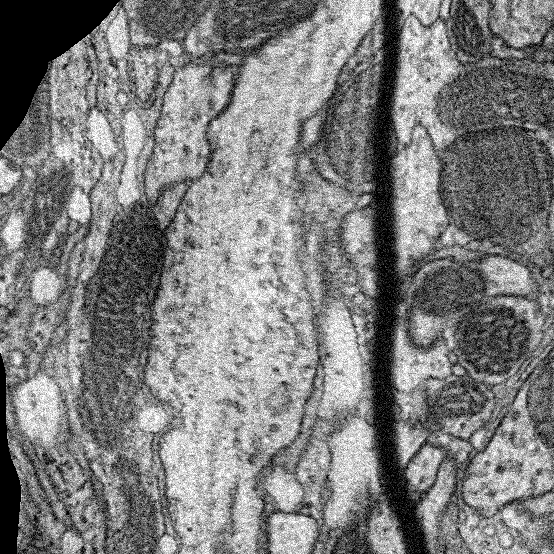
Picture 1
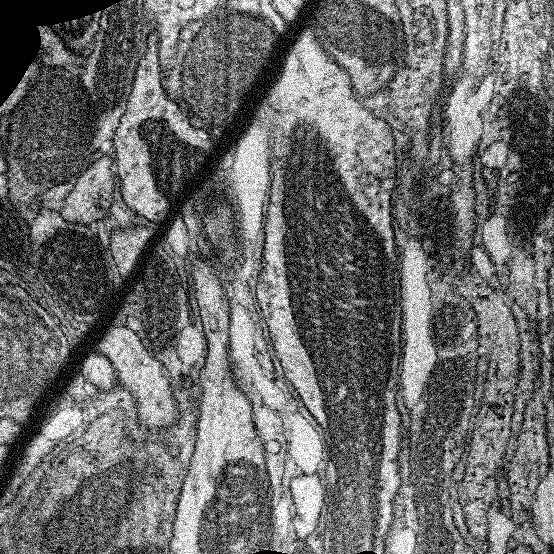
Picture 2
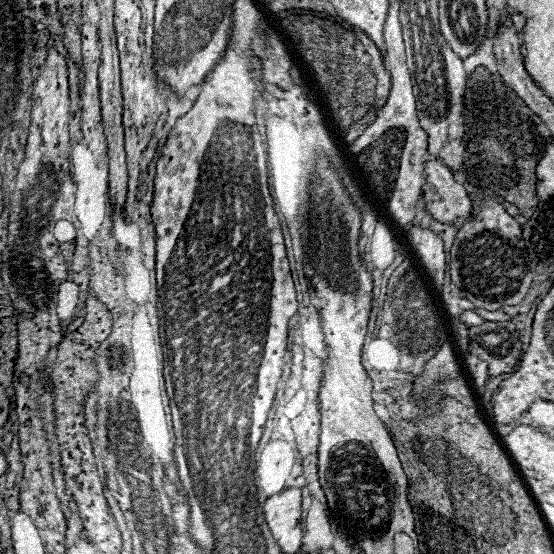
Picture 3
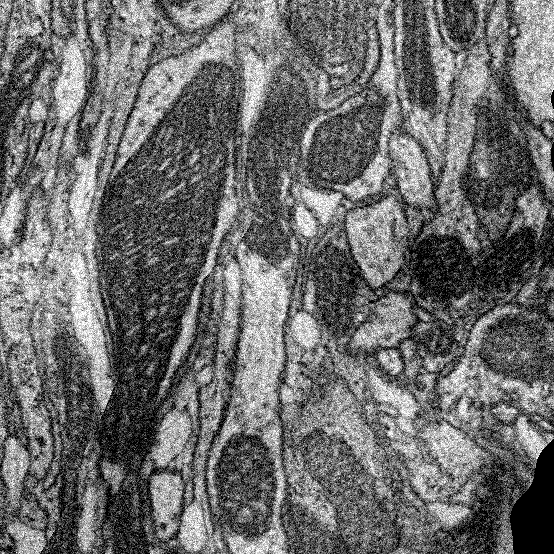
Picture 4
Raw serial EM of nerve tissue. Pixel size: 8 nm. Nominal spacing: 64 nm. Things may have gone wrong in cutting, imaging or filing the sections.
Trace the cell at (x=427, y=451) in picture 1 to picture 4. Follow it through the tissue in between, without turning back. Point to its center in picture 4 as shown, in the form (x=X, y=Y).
(x=391, y=362)

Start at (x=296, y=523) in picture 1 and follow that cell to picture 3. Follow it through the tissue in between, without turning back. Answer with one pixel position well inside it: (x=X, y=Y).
(x=282, y=508)

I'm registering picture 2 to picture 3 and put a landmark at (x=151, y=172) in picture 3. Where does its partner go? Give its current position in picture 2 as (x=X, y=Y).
(x=396, y=137)

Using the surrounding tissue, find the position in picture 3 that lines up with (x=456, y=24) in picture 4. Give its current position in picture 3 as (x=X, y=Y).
(x=462, y=35)

